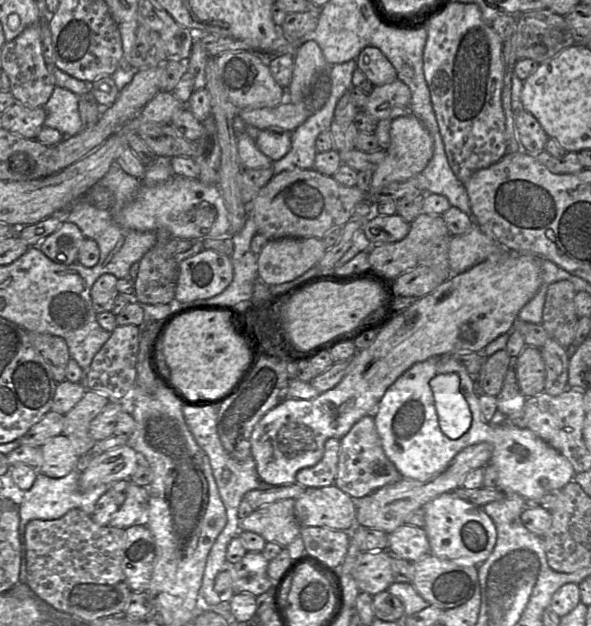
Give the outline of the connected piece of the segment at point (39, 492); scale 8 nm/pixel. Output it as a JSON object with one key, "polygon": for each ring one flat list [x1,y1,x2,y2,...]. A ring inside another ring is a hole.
{"polygon":[[74,469,68,475,61,478,51,478,38,472,32,487,25,491,23,501,19,506,20,534,23,538,25,526,30,520,55,520,65,516,73,509,84,511,87,515,93,516,96,503,99,498,110,489,109,484,100,484,89,490,81,490,79,486,80,469]]}

